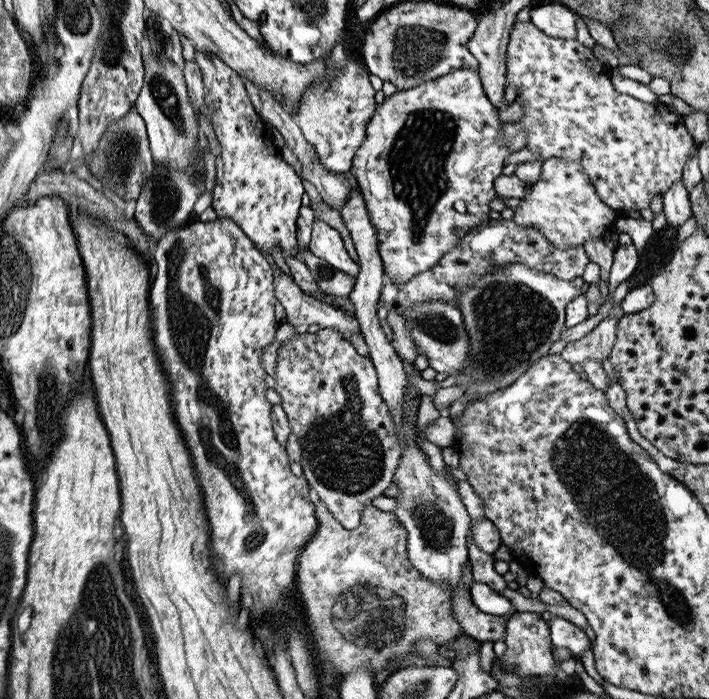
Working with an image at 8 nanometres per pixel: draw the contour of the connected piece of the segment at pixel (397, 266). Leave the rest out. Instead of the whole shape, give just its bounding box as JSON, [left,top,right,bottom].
[351,68,515,282]

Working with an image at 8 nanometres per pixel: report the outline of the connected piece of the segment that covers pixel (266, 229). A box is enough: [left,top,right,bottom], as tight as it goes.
[211,106,305,258]

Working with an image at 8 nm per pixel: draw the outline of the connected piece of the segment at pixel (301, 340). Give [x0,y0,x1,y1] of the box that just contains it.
[273,330,401,530]

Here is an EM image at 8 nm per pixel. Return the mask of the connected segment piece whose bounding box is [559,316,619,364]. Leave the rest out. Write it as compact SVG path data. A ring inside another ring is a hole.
M607 316L597 324L595 330L591 330L585 338L567 344L561 350L561 358L571 362L571 364L583 364L585 360L599 360L603 362L605 356L611 354L613 344L615 344L615 334L617 334L617 318Z

